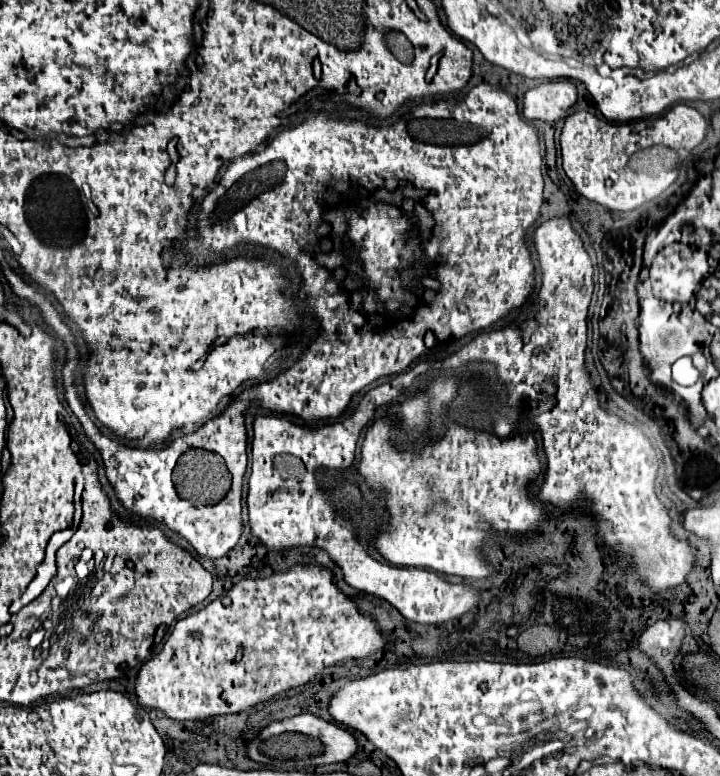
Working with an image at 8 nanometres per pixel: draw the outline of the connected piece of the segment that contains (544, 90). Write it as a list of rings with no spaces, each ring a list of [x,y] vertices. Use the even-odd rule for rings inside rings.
[[[550,80],[540,86],[530,88],[524,94],[524,108],[522,114],[528,120],[546,120],[546,122],[556,122],[568,114],[568,108],[576,102],[576,84],[572,80]]]

